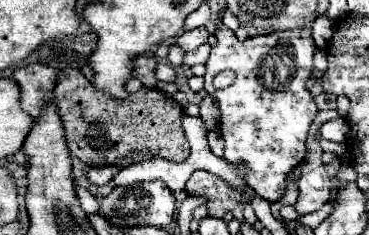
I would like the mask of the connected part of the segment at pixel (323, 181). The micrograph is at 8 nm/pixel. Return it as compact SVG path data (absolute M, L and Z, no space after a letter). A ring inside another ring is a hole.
M336 110L320 111L310 127L308 133L308 151L306 151L306 159L300 165L302 167L302 175L298 179L298 187L300 187L300 195L298 201L294 205L294 209L300 215L312 213L316 209L320 209L328 199L330 199L330 187L332 181L328 177L328 171L322 163L322 149L318 145L318 141L314 139L314 133L322 127L322 123L330 121L330 119L339 118L341 115Z

